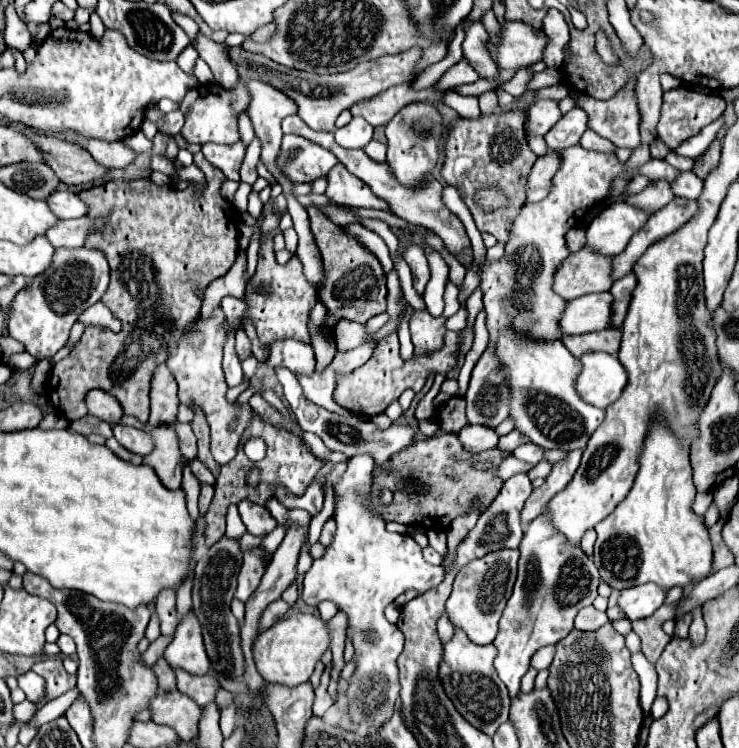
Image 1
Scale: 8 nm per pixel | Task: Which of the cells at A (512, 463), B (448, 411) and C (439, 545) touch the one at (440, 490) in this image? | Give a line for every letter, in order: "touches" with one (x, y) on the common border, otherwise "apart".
A: touches (497, 469)
B: touches (448, 432)
C: touches (435, 529)

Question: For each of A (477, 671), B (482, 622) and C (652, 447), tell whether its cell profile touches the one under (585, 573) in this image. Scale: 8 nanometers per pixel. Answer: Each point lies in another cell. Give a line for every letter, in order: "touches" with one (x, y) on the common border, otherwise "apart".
A: touches (497, 673)
B: touches (510, 596)
C: touches (597, 568)

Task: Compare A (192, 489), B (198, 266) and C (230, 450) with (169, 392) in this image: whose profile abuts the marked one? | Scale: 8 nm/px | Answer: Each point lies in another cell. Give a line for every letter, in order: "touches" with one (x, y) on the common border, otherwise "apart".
A: apart
B: touches (150, 390)
C: touches (174, 379)

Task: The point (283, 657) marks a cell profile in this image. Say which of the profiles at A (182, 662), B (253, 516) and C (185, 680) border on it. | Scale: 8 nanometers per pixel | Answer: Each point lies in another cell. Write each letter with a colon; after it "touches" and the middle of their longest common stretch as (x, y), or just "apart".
A: apart
B: apart
C: apart

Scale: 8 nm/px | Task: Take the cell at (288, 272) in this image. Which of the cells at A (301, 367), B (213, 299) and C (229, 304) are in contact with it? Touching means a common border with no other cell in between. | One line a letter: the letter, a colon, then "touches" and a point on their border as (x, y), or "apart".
A: touches (292, 339)
B: touches (245, 289)
C: touches (242, 314)

